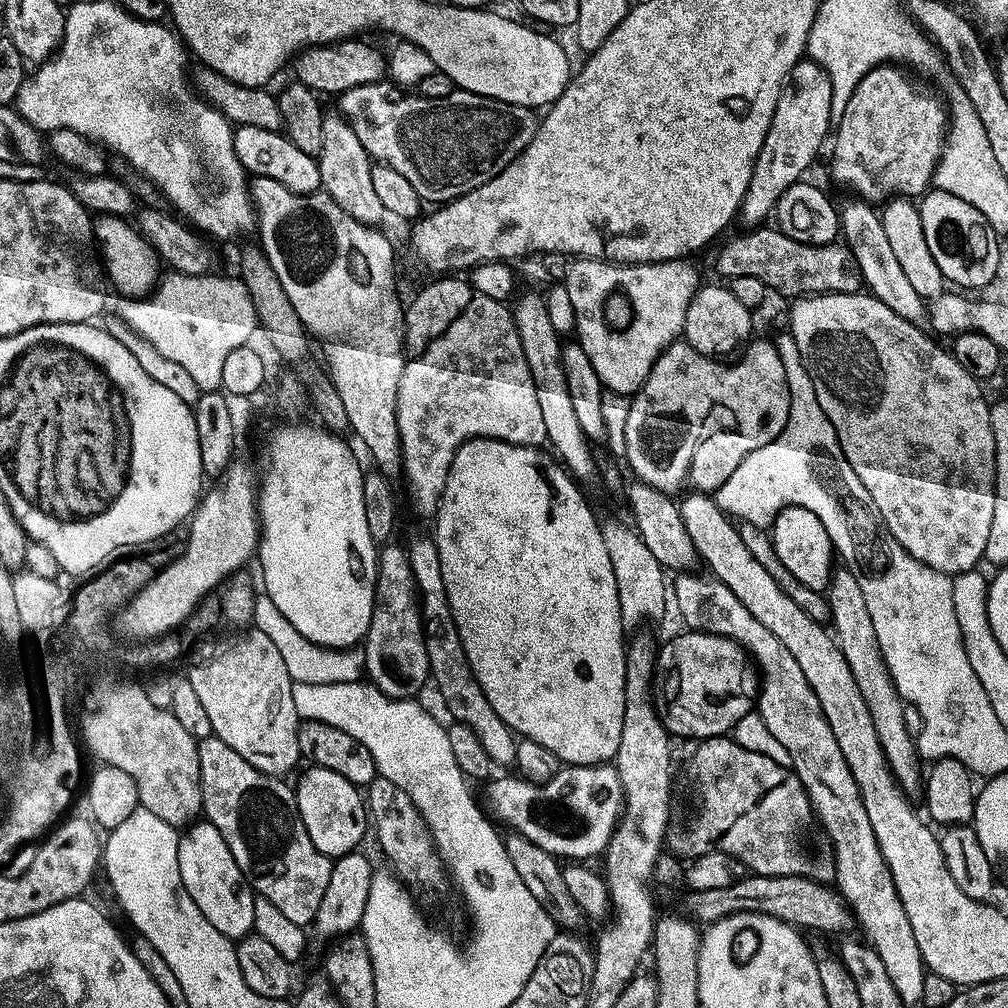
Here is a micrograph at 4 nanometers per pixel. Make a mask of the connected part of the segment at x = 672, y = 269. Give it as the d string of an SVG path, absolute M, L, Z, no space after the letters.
M576 258L569 263L568 276L562 283L569 288L571 305L574 306L578 343L586 350L594 370L598 370L598 378L607 391L632 398L650 378L652 365L656 364L661 353L683 337L686 310L690 310L690 302L694 302L702 281L695 266L687 259L645 267L645 277L640 276L628 284L632 312L636 315L632 325L628 332L611 332L604 321L604 307L624 280L620 272L623 271L619 267L602 260Z

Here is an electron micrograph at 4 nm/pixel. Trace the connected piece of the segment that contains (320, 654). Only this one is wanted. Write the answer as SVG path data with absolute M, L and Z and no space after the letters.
M260 594L257 598L257 610L254 621L255 631L266 634L278 654L282 654L282 662L286 662L286 670L290 674L293 684L305 684L306 686L346 686L358 684L366 676L366 658L363 647L355 648L323 648L310 638L298 634L294 626L290 626L290 618L274 606L274 602L266 594Z

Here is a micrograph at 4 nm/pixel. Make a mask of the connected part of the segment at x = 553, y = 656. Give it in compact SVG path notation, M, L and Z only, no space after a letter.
M469 440L458 450L452 463L444 501L434 517L434 539L440 547L442 578L446 582L446 594L450 598L458 634L462 634L462 646L466 646L466 658L470 658L470 666L486 698L490 698L490 706L494 706L498 718L502 718L502 722L506 722L517 737L538 742L538 746L546 746L546 750L558 754L561 765L595 768L611 765L619 752L627 706L628 654L622 606L618 602L618 582L614 578L614 562L610 562L610 553L606 550L601 521L596 521L587 498L580 491L581 485L547 451L514 446L501 440Z

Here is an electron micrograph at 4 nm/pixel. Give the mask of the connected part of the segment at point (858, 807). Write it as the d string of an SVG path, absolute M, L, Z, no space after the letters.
M686 572L677 577L674 604L677 604L691 631L735 641L754 657L759 671L764 671L758 693L760 717L762 722L766 722L766 730L770 730L770 734L774 734L774 738L790 750L796 777L802 786L806 786L816 819L832 840L832 848L836 851L835 883L838 891L851 915L856 915L857 922L864 927L867 943L876 951L878 958L882 958L895 989L902 994L902 1002L906 1006L923 1005L924 959L918 950L914 930L906 918L902 898L898 898L892 871L886 866L886 858L882 858L878 838L874 838L874 826L870 826L870 814L866 814L860 787L858 782L854 782L854 774L850 774L850 766L846 766L846 758L842 758L842 746L838 746L838 738L834 738L834 730L830 730L826 714L822 714L818 694L814 694L810 682L806 682L806 674L802 674L790 650L734 597L732 590L715 577L692 574Z

